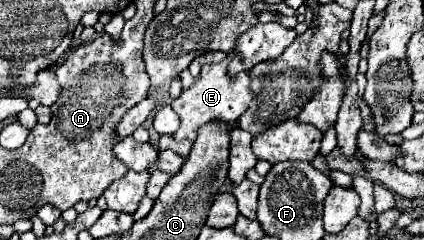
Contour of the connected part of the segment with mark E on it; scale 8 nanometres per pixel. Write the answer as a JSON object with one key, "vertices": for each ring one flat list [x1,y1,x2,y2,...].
{"vertices":[[228,53,228,59,218,63,218,65,204,65,200,79,186,91,182,91,182,95,172,101,172,109,178,113,180,117,180,127,174,133,176,141,188,139,188,141,196,141,196,131,198,127,206,125,208,121,214,119,222,119,228,123,234,123,250,105,252,101,252,93,250,93,250,81,248,81,248,73,238,73,234,79,228,77,228,61,232,59,232,53]]}

